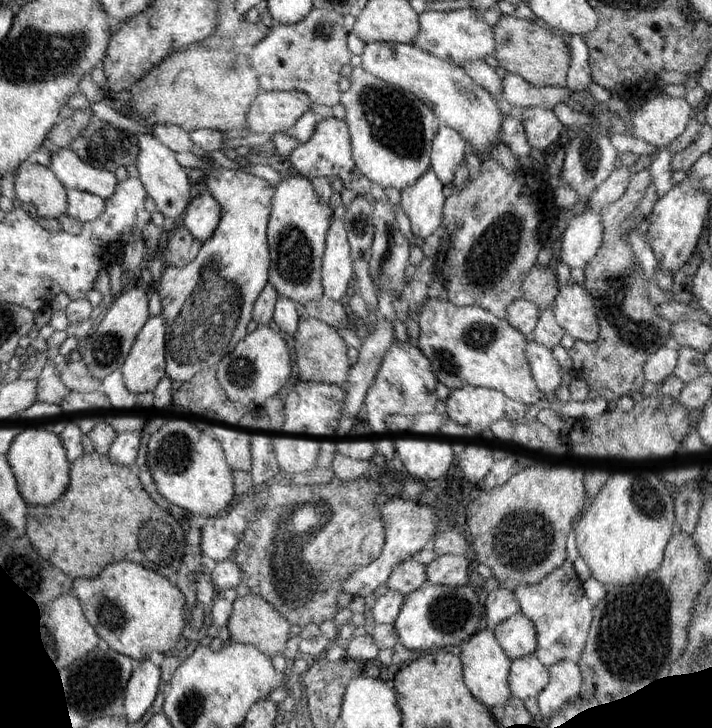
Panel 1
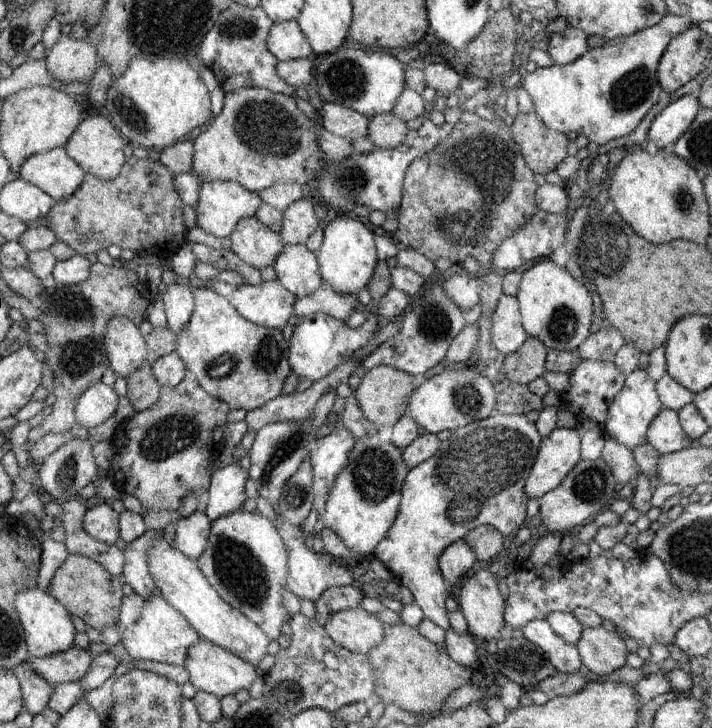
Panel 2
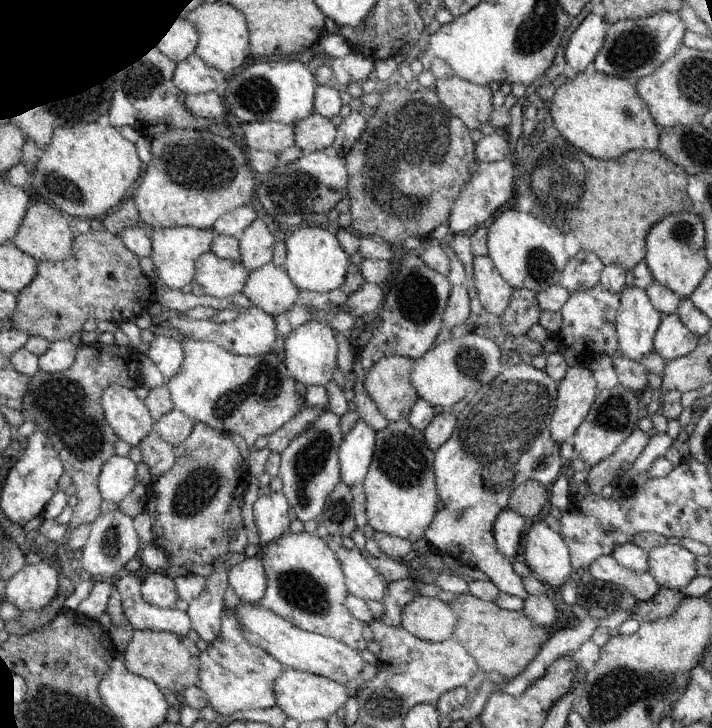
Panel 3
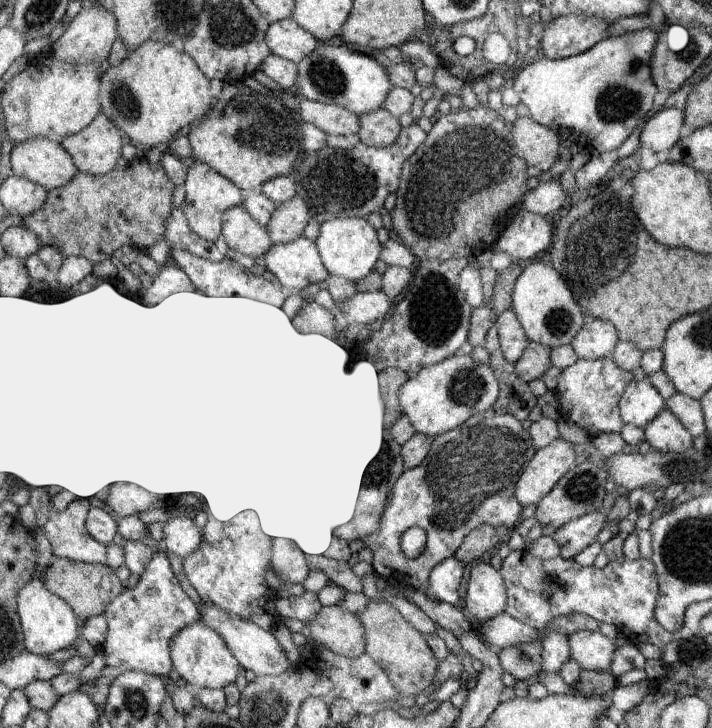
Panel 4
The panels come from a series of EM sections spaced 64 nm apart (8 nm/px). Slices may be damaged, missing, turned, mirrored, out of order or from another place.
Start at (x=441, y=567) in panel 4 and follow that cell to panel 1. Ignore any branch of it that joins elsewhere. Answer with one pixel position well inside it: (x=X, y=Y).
(x=202, y=216)

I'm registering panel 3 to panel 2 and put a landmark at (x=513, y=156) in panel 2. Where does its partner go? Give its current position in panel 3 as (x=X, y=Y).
(x=445, y=119)

